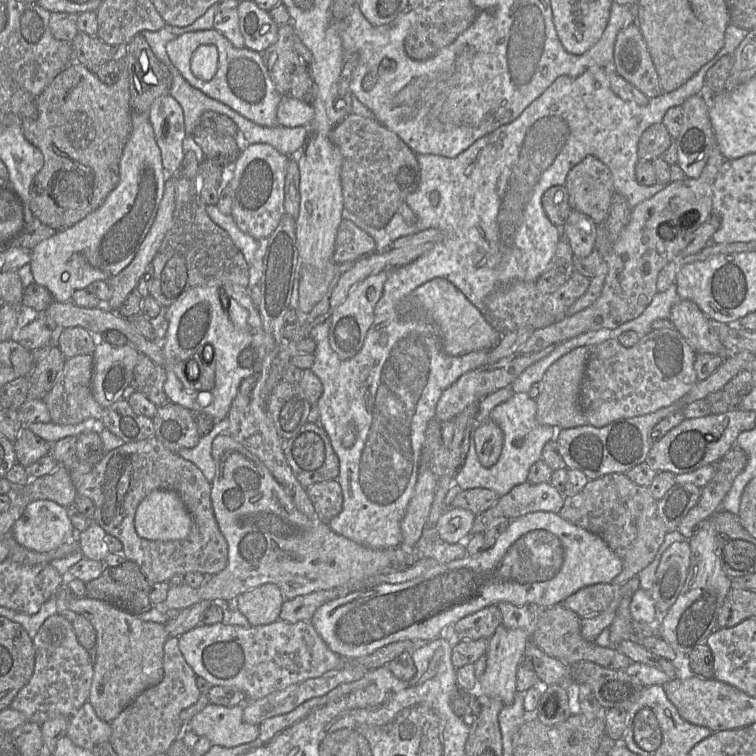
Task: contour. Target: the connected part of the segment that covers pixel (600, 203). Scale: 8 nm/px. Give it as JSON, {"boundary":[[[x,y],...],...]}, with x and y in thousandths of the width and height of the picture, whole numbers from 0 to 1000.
{"boundary":[[[775,206],[753,226],[747,247],[755,278],[798,298],[812,259],[811,234],[799,216],[787,206]]]}

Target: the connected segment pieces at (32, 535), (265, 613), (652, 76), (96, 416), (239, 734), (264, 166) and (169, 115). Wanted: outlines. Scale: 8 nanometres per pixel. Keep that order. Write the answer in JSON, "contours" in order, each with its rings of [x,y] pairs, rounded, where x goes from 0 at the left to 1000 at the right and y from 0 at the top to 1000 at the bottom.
{"contours":[[[[48,661],[38,665],[28,684],[17,693],[15,705],[24,720],[48,730],[71,728],[101,713],[103,708],[93,689],[90,672],[66,661]]],[[[361,771],[347,772],[311,791],[313,806],[328,819],[331,828],[357,825],[369,819],[376,794],[370,778]]],[[[832,29],[816,46],[812,60],[813,94],[858,131],[878,120],[841,29]]],[[[120,468],[98,471],[87,475],[85,485],[73,504],[69,515],[57,526],[67,558],[78,562],[99,562],[114,556],[134,557],[138,540],[126,529],[118,504],[123,492]]],[[[276,930],[254,948],[246,963],[274,975],[282,985],[311,988],[336,980],[343,959],[321,952],[321,933],[299,935]]],[[[352,189],[323,192],[308,221],[308,229],[299,229],[298,245],[303,247],[307,262],[307,280],[304,284],[320,307],[339,317],[348,319],[354,315],[377,283],[377,237],[385,208],[390,206],[378,206]]],[[[217,126],[201,135],[196,156],[213,200],[216,222],[222,228],[234,228],[245,206],[242,185],[246,181],[246,171],[241,142],[226,126]]]]}

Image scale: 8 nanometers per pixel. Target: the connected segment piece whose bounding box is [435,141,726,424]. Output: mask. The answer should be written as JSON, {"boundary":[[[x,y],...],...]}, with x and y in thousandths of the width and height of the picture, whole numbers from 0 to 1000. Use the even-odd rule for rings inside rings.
{"boundary":[[[946,187],[935,217],[923,235],[886,241],[866,259],[841,271],[831,296],[803,337],[804,361],[790,397],[758,418],[710,435],[677,470],[611,496],[585,520],[577,536],[575,554],[585,561],[597,557],[623,534],[675,511],[696,487],[726,470],[747,451],[780,438],[813,435],[845,419],[870,386],[872,360],[882,349],[898,345],[919,306],[942,284],[943,245],[959,212]]]}

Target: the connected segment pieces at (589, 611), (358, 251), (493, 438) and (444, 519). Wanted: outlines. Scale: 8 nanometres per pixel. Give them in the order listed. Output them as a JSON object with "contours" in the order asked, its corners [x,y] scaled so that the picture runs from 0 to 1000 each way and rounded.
{"contours":[[[[790,771],[766,779],[739,800],[758,808],[767,817],[794,811],[803,806],[812,791],[815,775],[808,771]]],[[[454,290],[447,300],[440,344],[446,349],[471,344],[497,332],[493,315],[467,294]]],[[[646,556],[632,565],[627,581],[636,615],[643,619],[655,615],[663,602],[667,585],[667,575],[661,565]]],[[[593,672],[578,690],[579,709],[594,720],[614,717],[623,708],[628,683],[616,673]]]]}

